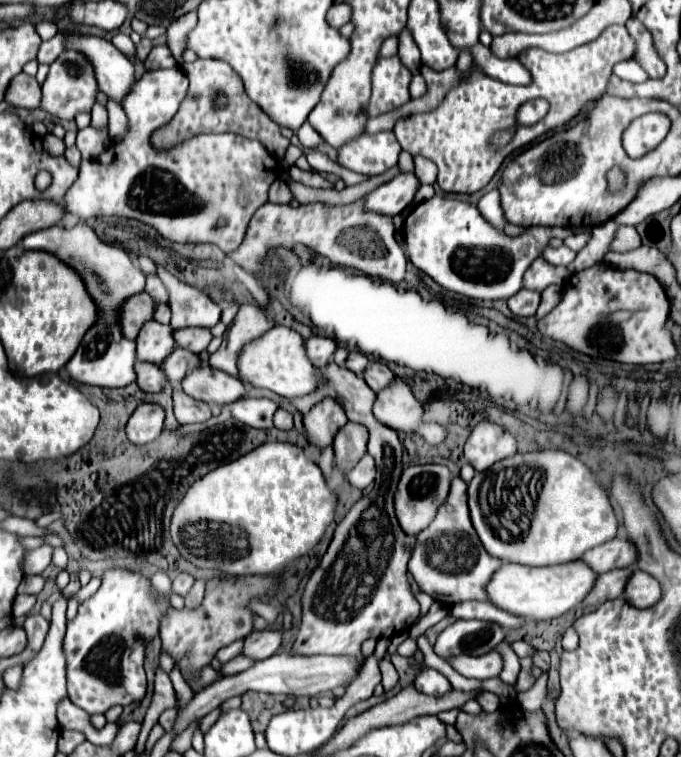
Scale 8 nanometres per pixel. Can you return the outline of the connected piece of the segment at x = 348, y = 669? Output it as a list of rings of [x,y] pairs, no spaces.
[[[276,653],[264,661],[254,663],[250,669],[232,675],[222,677],[220,681],[212,683],[210,687],[204,687],[194,695],[194,699],[180,711],[174,729],[180,733],[186,729],[186,725],[198,717],[204,717],[212,709],[216,709],[222,701],[244,695],[246,691],[264,691],[264,693],[284,693],[294,697],[316,697],[326,691],[332,691],[334,687],[348,687],[362,671],[364,663],[352,661],[352,657],[300,657],[292,653]]]

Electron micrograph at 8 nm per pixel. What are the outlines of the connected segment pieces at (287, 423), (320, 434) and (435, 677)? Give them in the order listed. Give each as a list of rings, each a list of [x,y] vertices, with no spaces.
[[[278,409],[276,415],[274,415],[274,427],[278,429],[292,429],[294,425],[294,417],[290,411],[284,411],[284,409]]]
[[[320,401],[320,405],[314,405],[306,415],[302,415],[302,423],[308,433],[308,443],[316,445],[320,451],[324,451],[338,429],[346,423],[346,413],[338,401]]]
[[[426,669],[422,671],[418,677],[416,677],[416,689],[424,695],[434,695],[434,697],[440,697],[440,695],[446,695],[452,685],[450,681],[436,669]]]

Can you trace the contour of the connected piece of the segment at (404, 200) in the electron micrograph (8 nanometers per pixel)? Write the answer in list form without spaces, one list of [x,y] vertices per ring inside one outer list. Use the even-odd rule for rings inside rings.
[[[400,173],[364,197],[366,209],[384,215],[398,215],[412,203],[418,187],[420,179],[414,173]]]

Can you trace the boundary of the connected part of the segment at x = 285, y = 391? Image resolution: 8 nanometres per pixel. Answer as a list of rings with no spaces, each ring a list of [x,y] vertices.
[[[276,325],[264,335],[260,335],[254,341],[254,351],[240,353],[238,375],[242,381],[250,383],[252,387],[264,387],[288,399],[312,393],[320,377],[318,369],[308,361],[304,353],[304,339],[296,331],[282,325]]]

